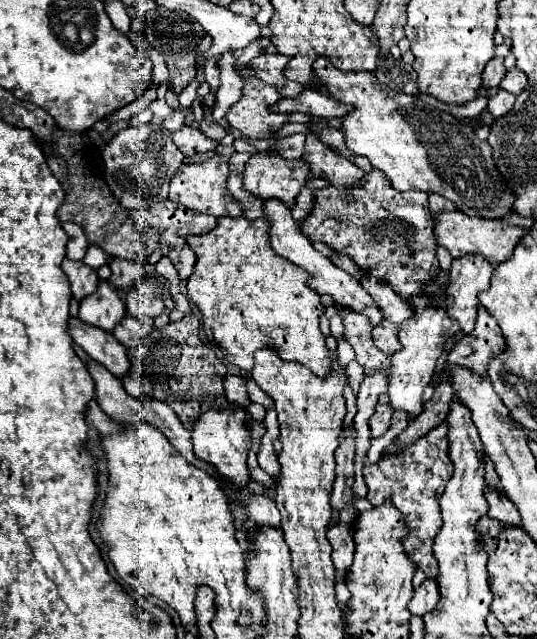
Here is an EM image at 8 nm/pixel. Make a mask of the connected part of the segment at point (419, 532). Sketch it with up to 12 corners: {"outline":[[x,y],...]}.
{"outline":[[449,425],[363,467],[367,501],[403,515],[407,557],[437,575]]}

